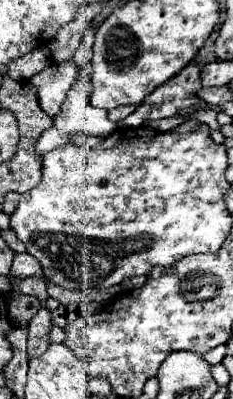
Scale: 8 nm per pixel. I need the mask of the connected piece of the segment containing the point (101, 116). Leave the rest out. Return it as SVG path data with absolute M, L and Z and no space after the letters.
M88 63L88 65L82 69L82 73L76 77L72 89L70 89L68 95L66 95L66 101L64 101L64 105L62 105L60 115L54 119L54 127L48 129L48 131L44 131L44 135L38 139L36 151L38 151L40 157L44 157L48 151L52 151L52 149L56 149L56 147L60 147L60 145L70 143L70 135L72 135L72 133L86 131L86 133L90 133L90 135L96 135L96 137L102 137L102 139L104 139L104 137L108 137L108 135L114 131L116 123L112 123L112 121L108 119L108 113L106 113L104 109L92 107L90 97L92 97L92 63Z

